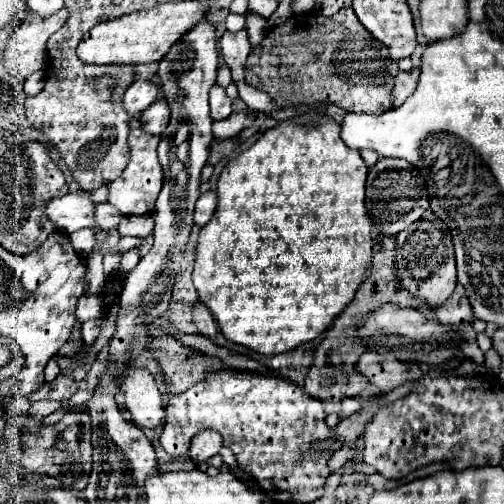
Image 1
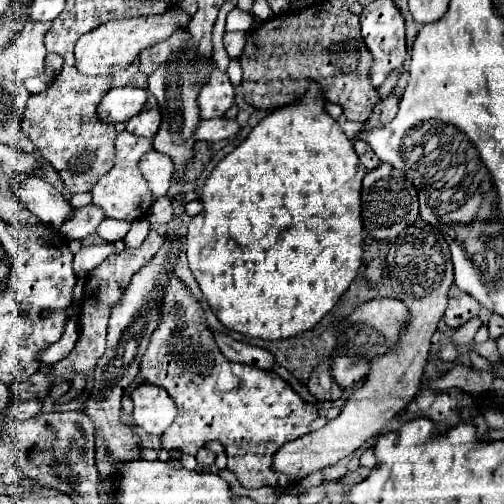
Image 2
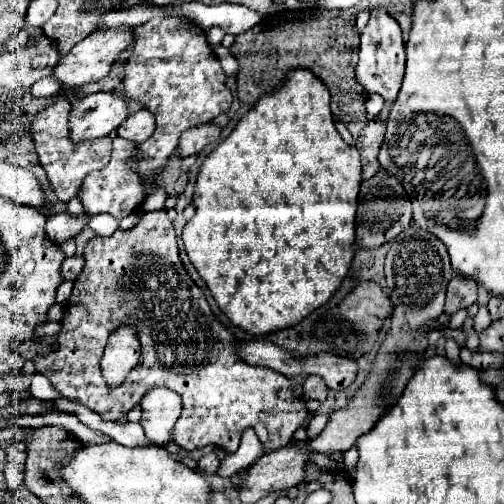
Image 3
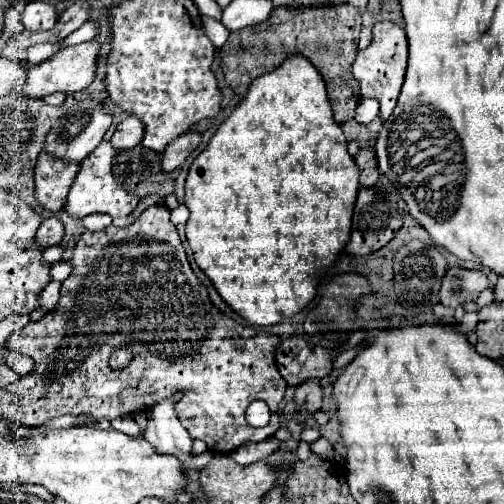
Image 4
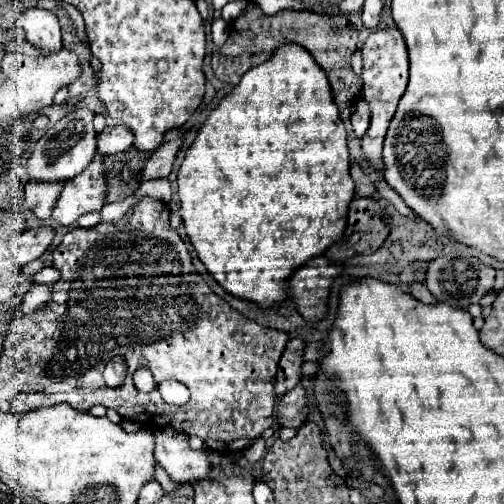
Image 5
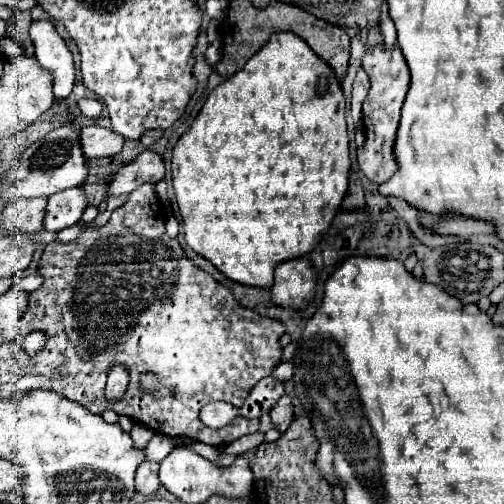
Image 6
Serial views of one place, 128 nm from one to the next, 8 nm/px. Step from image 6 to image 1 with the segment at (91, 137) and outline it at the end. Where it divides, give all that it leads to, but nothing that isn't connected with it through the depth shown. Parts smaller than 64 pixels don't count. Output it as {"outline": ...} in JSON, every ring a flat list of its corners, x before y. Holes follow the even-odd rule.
{"outline":[[164,98,156,100,152,106,148,106,148,108,140,114,142,130,144,130,144,132,154,132,154,134,164,132,164,128,168,126,168,116,170,116,168,102,166,102]]}

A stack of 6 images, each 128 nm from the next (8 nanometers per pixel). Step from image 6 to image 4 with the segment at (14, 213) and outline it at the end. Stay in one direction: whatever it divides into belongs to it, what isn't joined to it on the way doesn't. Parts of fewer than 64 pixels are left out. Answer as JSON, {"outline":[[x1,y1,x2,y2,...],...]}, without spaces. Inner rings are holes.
{"outline":[[40,152,34,168,36,182,36,198,42,208,50,212,58,212,64,208,64,200,68,196,68,188,76,178,80,164,68,164,64,160,52,160,48,152]]}

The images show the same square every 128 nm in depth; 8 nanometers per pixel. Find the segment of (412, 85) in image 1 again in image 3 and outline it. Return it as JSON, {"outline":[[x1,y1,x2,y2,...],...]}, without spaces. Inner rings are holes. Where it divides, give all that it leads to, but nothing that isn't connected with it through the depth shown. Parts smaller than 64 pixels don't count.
{"outline":[[376,116,364,126,364,130,360,132,354,144,362,156,362,178,364,180,372,178,380,170,378,148,382,144,384,132,386,132,386,120,380,120,380,116]]}

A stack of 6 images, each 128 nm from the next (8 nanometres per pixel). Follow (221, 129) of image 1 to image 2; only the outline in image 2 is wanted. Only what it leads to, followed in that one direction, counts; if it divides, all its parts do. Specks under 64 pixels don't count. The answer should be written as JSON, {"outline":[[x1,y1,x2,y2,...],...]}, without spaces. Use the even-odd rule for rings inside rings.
{"outline":[[216,118,216,120,202,120,200,126,196,128,194,136,196,140,206,140,206,142,220,142,232,134,238,132,238,122,228,120,228,118]]}

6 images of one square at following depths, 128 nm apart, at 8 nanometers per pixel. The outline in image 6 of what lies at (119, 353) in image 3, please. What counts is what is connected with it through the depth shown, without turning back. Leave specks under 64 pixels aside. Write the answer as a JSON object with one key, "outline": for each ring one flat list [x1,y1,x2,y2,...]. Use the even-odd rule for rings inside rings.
{"outline":[[114,366,112,372,108,372,106,398,108,398,108,400,122,398,124,392,126,392,126,388,128,388,128,380,130,380,130,374,128,374,126,366]]}

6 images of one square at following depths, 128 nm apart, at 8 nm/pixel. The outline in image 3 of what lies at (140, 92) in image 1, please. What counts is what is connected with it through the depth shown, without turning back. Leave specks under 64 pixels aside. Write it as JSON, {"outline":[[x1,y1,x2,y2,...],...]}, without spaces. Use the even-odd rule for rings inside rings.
{"outline":[[98,92,72,100,70,136,74,142,108,136,128,116,128,104,114,92]]}

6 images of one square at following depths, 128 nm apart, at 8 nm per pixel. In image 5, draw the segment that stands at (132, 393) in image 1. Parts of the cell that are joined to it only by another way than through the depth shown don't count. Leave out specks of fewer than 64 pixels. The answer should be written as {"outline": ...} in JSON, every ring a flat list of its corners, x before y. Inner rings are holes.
{"outline":[[168,426,154,432,156,462,178,482,192,484,210,472,210,460,204,450,192,450,188,436]]}

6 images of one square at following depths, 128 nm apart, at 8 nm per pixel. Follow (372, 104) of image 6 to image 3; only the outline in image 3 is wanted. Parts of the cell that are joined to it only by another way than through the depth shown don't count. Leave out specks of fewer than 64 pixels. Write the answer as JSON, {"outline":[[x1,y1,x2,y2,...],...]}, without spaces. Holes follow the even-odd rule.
{"outline":[[378,6,370,10,370,20,360,34,360,62,356,68,358,82,366,88,368,94,380,94,386,102,394,102,402,84,406,64,406,48,402,42,402,30,398,22,386,12,386,8]]}

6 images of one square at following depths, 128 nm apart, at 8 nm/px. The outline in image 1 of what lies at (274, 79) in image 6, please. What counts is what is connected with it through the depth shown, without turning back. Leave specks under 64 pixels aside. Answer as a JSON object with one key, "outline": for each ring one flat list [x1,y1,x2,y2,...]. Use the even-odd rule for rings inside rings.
{"outline":[[322,118,322,124,318,126,296,126,292,122,282,122,276,128,264,132,252,148,242,152,238,158,230,160,226,168,222,170,216,192,218,192,218,208,214,212,214,218,200,230,198,238,198,250,196,250,196,266,194,266,194,286,198,290,200,302,210,308,214,318,220,324,220,330,226,340,234,344,242,344,258,354,282,354,288,350,294,350,300,344,308,342,308,330,322,334,326,328,332,326,332,320,344,312,344,308,350,304,352,296,364,282,364,272,372,266,372,222,368,218,366,210,366,174,368,166,364,164,358,150,348,148,340,138,340,124,336,124,332,118]]}

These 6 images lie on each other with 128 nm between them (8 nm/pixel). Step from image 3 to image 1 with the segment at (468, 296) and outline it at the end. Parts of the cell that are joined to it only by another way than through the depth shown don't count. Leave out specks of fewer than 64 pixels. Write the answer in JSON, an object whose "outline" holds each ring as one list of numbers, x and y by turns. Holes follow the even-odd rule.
{"outline":[[464,288,456,290,446,302,434,310,438,321,447,326,466,324,472,316,472,308,464,296]]}

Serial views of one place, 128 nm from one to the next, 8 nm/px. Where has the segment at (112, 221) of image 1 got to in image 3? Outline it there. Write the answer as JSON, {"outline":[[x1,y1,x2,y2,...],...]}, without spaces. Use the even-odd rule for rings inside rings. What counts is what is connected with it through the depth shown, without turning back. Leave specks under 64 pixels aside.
{"outline":[[68,212,62,214,50,214,48,222,46,222,46,234,52,242,62,244,70,238,76,238,86,226,88,226,90,218,72,218]]}

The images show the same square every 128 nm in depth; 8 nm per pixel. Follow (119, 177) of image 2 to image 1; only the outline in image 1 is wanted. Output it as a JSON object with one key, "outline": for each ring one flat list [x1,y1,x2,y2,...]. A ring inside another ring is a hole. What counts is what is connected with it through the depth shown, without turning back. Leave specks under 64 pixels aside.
{"outline":[[134,128,130,132,130,162,126,166,126,170,122,172,122,176,118,180,114,180,112,184,108,184,110,188,110,196,108,196,108,202,112,206,116,206,124,216,146,216,146,214,152,214,154,212,154,202,158,198,158,192,162,188,162,168,160,168,160,162,158,162,158,156,156,156,156,148,158,148,158,142,160,142,160,136,162,134,148,134,140,128]]}

